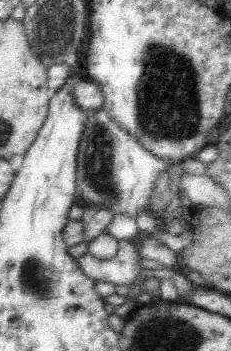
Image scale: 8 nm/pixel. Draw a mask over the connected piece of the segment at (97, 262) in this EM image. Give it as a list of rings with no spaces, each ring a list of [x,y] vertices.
[[[124,239],[117,251],[118,254],[109,259],[93,257],[89,251],[75,259],[83,273],[95,281],[134,286],[134,289],[141,288],[146,279],[138,276],[142,267],[139,264],[140,256],[136,247]]]

